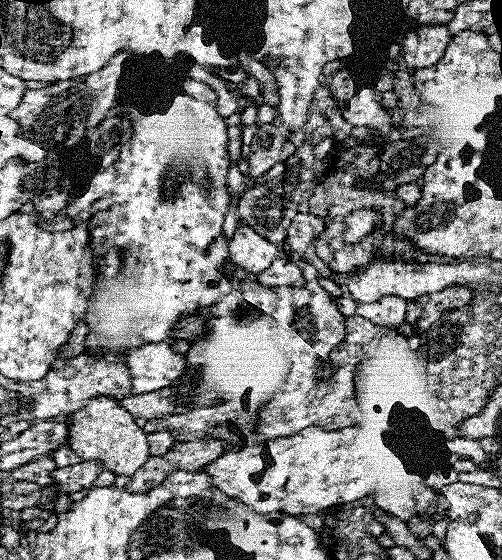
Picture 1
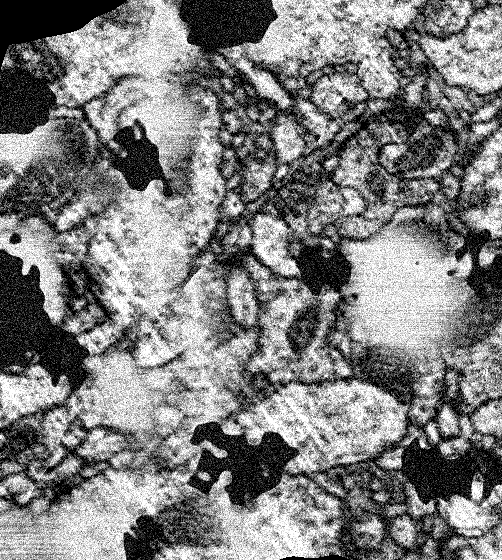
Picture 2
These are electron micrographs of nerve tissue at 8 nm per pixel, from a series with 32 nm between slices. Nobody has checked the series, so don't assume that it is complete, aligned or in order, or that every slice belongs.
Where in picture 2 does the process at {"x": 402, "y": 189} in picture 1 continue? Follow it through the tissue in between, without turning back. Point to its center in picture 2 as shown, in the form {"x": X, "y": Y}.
{"x": 450, "y": 186}

